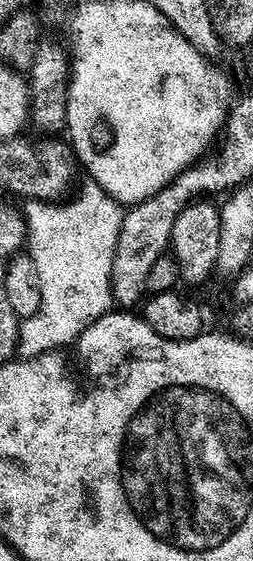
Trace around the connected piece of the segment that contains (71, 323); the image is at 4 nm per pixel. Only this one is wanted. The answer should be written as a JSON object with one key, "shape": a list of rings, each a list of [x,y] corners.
{"shape":[[[76,192],[67,200],[52,203],[31,199],[24,204],[27,206],[21,209],[25,218],[25,229],[29,234],[29,245],[31,241],[29,252],[33,263],[37,263],[37,275],[41,283],[41,307],[35,314],[39,316],[39,321],[45,323],[43,329],[47,329],[49,333],[49,343],[57,343],[60,347],[67,347],[78,341],[80,333],[112,308],[111,268],[119,234],[116,225],[85,225],[85,203],[79,203],[80,193]]]}

